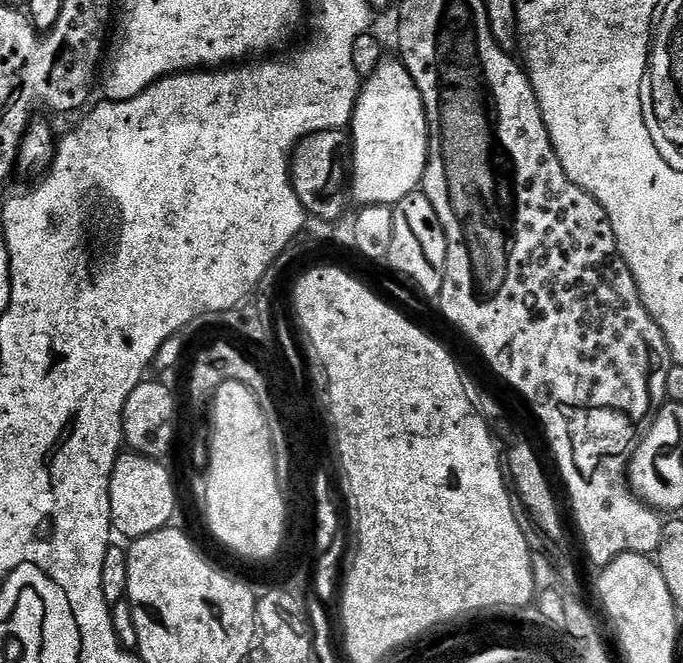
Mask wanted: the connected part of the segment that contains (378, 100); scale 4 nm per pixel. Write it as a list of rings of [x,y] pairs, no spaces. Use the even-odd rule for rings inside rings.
[[[383,58],[361,83],[350,123],[350,196],[357,205],[397,204],[424,183],[428,120],[414,78],[399,58]]]

